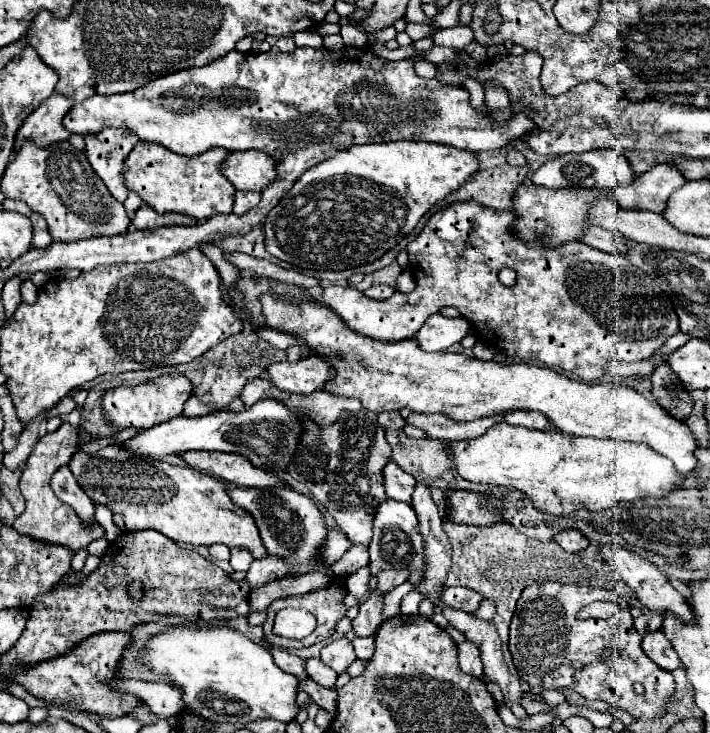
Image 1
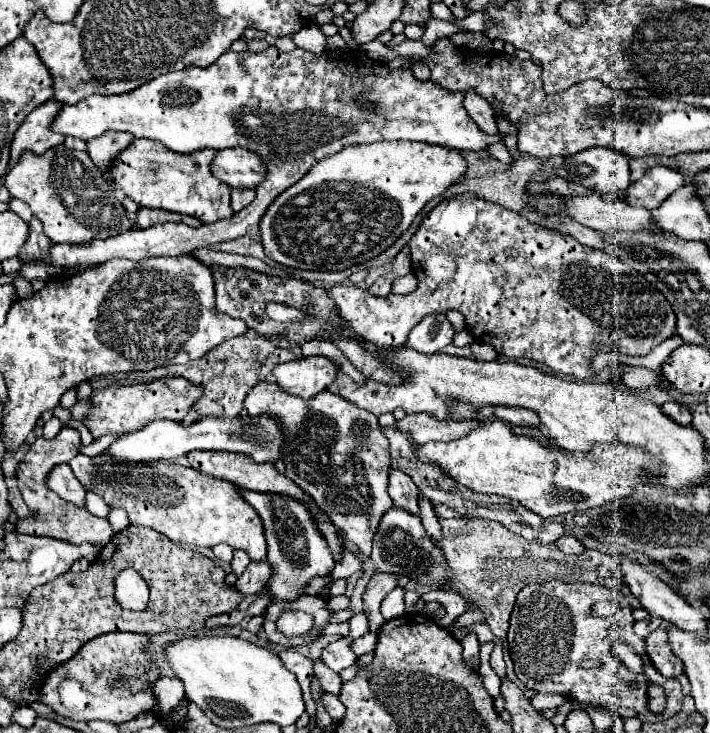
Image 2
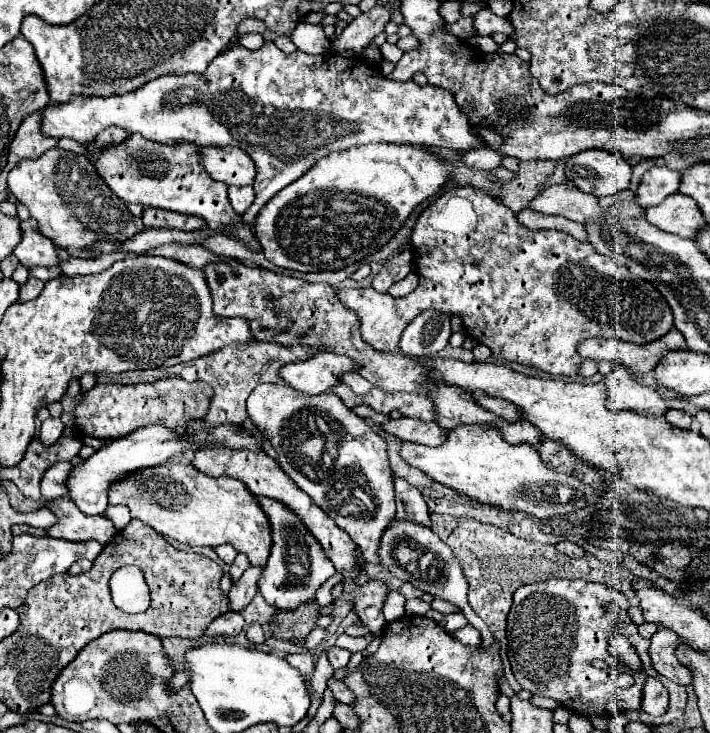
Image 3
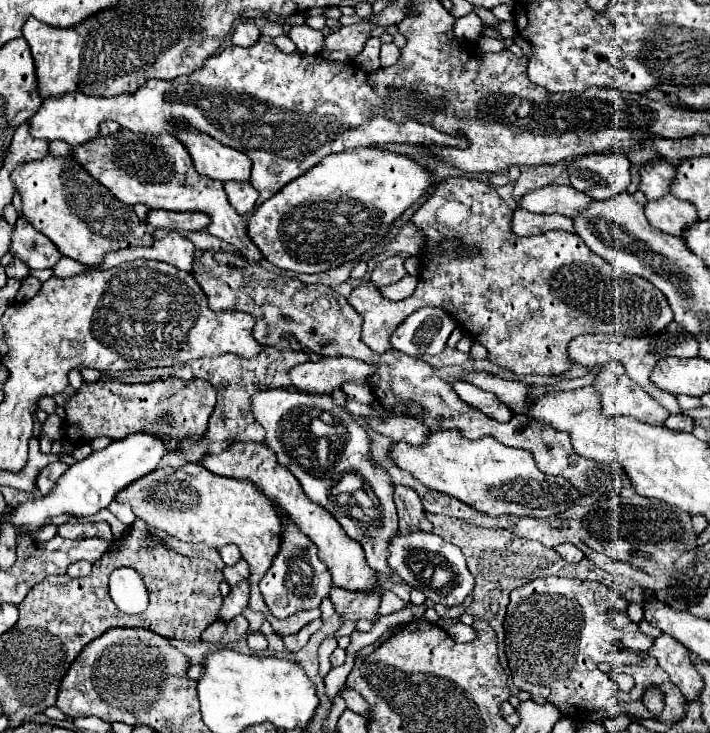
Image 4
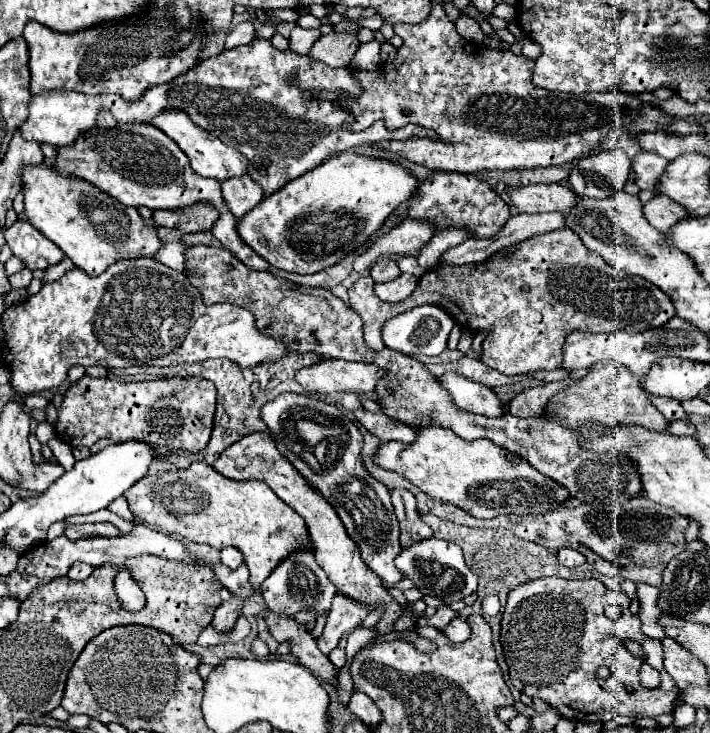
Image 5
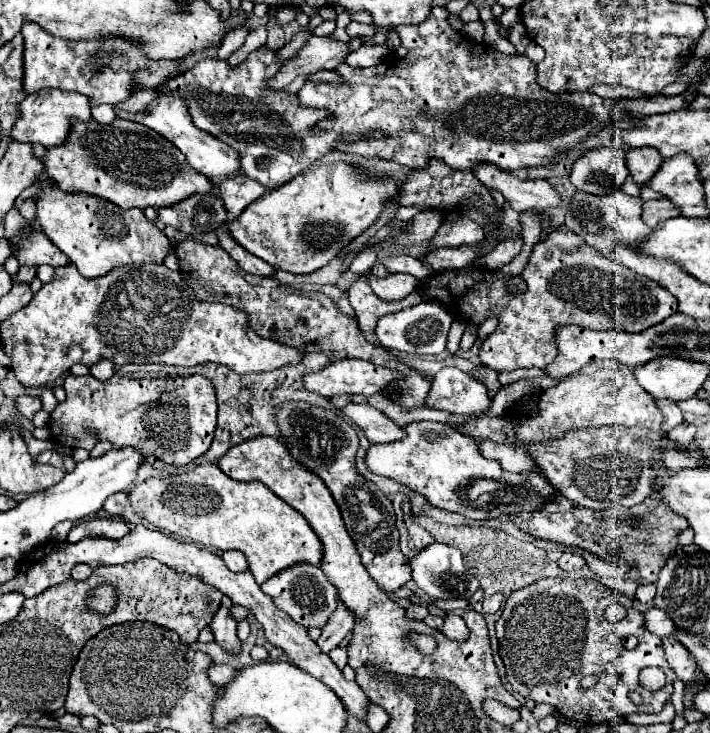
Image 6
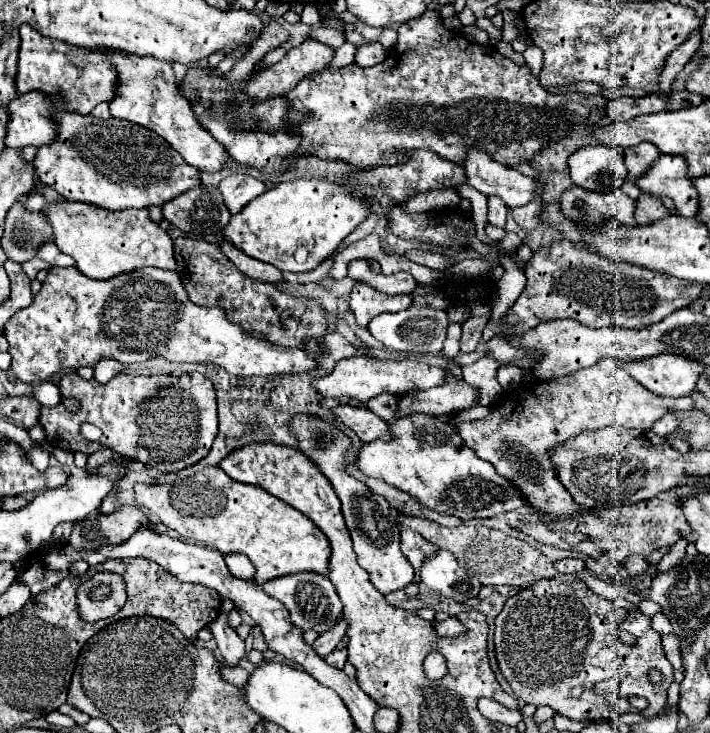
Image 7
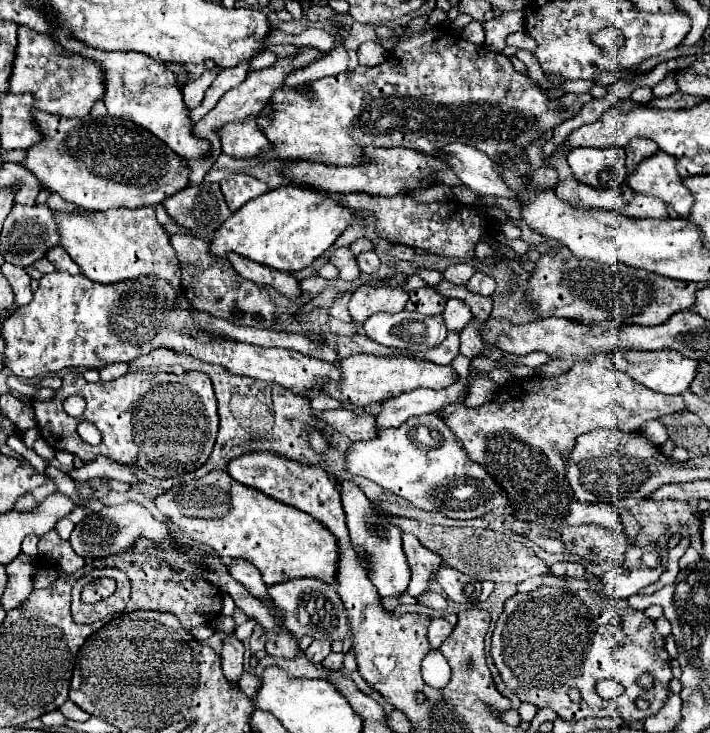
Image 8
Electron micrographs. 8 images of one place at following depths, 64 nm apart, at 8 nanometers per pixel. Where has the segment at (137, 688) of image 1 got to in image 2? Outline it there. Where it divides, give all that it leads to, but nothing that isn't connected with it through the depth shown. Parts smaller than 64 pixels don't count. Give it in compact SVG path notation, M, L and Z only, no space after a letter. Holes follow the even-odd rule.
M158 678L148 688L156 700L154 716L164 716L178 706L178 692L182 694L182 682L178 678Z

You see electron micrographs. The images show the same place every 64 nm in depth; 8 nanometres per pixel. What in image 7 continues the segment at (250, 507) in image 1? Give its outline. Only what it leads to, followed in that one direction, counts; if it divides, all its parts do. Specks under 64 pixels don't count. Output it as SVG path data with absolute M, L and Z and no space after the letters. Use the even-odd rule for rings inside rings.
M302 572L296 576L280 576L280 580L270 580L268 584L262 586L262 590L280 600L284 604L284 608L290 612L292 622L302 628L302 630L316 630L318 634L330 630L336 620L342 614L342 602L336 594L336 588L332 586L332 582L326 576L320 576L316 572Z

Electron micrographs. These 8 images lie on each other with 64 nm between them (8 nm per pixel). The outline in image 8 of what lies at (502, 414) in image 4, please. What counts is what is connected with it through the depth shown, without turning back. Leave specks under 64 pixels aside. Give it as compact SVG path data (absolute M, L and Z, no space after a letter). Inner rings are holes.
M458 380L456 384L450 384L442 390L430 390L430 388L418 388L404 392L396 398L390 398L382 404L382 410L376 414L378 428L390 428L400 426L412 416L420 414L440 414L442 408L462 402L466 396L466 382Z

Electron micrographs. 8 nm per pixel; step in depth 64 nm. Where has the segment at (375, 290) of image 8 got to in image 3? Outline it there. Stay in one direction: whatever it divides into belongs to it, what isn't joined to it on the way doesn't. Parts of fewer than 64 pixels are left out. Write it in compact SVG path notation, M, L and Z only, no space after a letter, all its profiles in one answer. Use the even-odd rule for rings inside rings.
M464 186L452 188L432 202L418 218L412 232L414 266L420 278L418 288L402 298L376 292L374 288L342 288L336 290L340 302L352 308L360 320L360 332L366 344L380 352L396 352L404 328L424 310L460 314L466 334L484 342L492 354L508 362L536 366L548 374L578 376L582 358L576 352L580 340L592 336L612 336L632 344L646 344L658 336L666 336L674 328L672 310L660 292L638 278L616 278L610 274L614 260L598 254L590 244L558 230L530 230L522 226L516 214L490 194Z

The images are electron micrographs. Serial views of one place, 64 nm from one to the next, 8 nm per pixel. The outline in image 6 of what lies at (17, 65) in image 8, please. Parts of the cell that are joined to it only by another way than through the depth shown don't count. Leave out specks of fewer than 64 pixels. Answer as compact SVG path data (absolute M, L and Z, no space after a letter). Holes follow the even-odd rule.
M24 24L24 90L28 94L44 88L80 92L96 104L120 104L136 88L158 88L164 80L180 72L182 60L148 60L132 40L120 36L100 36L96 40L70 42L44 32L38 24Z

